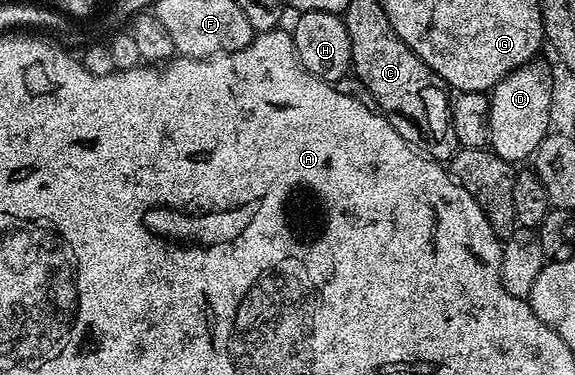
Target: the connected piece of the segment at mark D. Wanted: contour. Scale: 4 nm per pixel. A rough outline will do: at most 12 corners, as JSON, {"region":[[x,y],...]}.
{"region":[[544,59],[490,90],[492,152],[527,162],[549,132]]}

